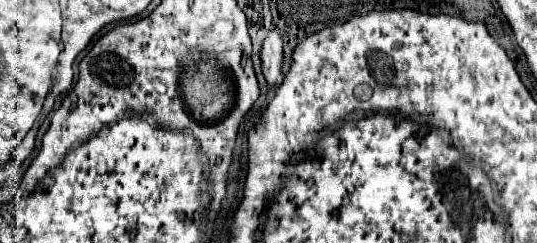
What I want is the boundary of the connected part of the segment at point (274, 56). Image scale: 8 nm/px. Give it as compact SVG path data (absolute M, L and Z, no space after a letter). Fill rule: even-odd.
M269 31L261 49L261 61L267 85L277 87L283 81L283 39L279 31Z

